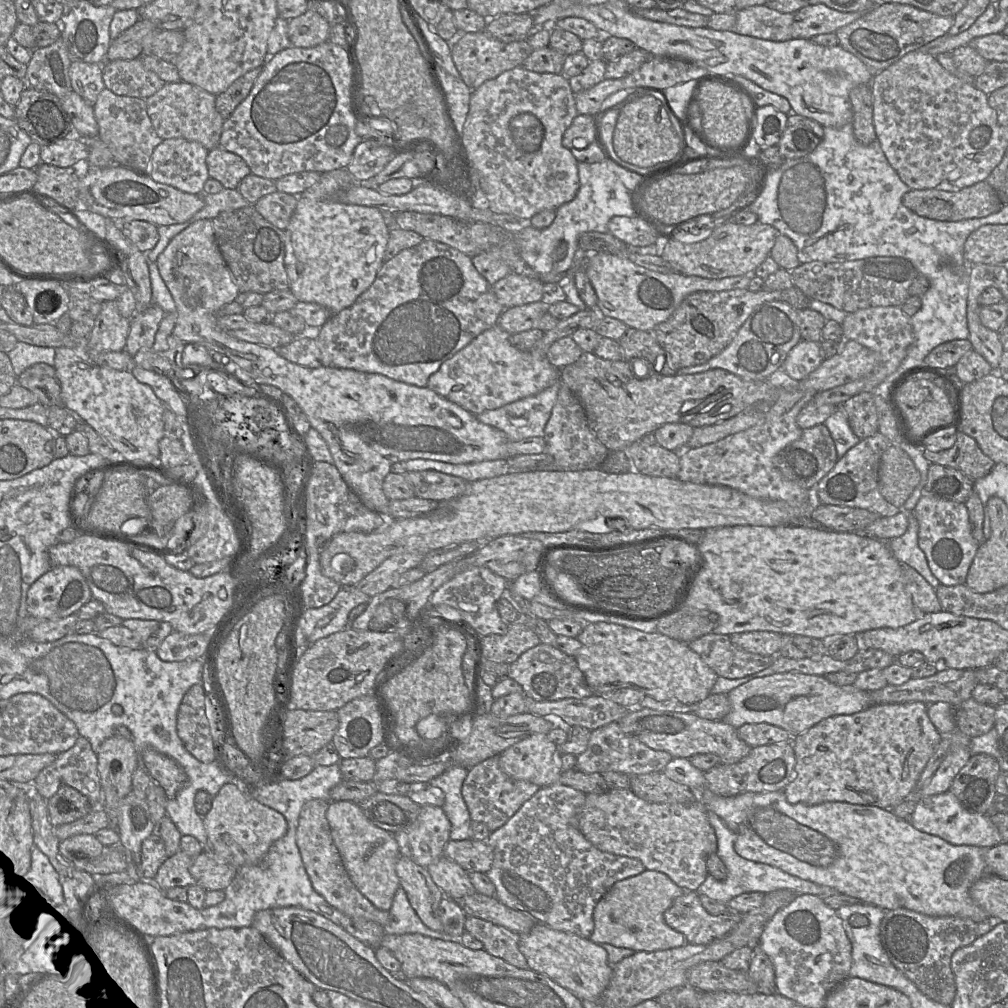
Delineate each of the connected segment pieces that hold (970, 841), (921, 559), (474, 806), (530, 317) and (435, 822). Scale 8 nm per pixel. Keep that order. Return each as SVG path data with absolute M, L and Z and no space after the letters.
M950 790L917 800L911 823L916 829L938 836L953 845L991 848L1001 843L1000 833L990 815L967 810Z
M909 512L909 525L907 531L900 537L885 541L893 556L902 564L914 568L935 590L941 584L932 574L926 556L918 545L919 524Z
M495 755L468 770L462 786L462 796L471 821L481 822L493 832L503 826L539 789L540 787L533 783L508 776L500 767L499 755Z
M537 301L506 308L499 318L498 326L510 336L530 330L535 328L535 323L548 312L548 307L543 301Z
M425 805L420 807L419 815L410 827L393 836L400 855L427 869L443 856L450 832L451 823L443 809Z

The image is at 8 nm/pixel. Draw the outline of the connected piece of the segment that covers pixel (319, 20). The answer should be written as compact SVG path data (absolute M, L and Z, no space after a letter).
M313 8L288 21L288 38L291 46L312 48L329 39L330 24Z

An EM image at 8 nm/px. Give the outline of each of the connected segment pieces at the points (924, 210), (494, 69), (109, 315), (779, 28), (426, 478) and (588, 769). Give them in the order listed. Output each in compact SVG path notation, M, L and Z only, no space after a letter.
M986 180L957 191L947 191L937 188L911 189L904 194L902 202L917 215L939 221L983 218L998 212L1003 206L997 192Z
M485 30L460 33L450 44L454 65L463 82L471 90L478 88L487 80L496 78L505 71L521 67L534 50L527 40L504 43L493 38Z
M117 301L102 302L102 308L90 333L88 353L123 351L128 334L129 319L120 314Z
M758 5L735 11L736 24L732 31L759 39L783 42L793 39L792 24L794 22L794 13L782 13L769 8L767 5Z
M436 470L411 471L405 478L414 490L415 496L436 501L448 501L464 494L469 482Z
M618 721L611 722L591 732L588 746L576 759L576 769L585 773L620 772L627 775L664 772L673 757L666 751L654 750L636 737L624 733Z

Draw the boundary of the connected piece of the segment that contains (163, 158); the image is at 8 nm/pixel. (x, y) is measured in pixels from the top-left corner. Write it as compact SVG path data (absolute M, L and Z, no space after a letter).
M183 138L163 140L153 151L146 173L156 182L170 185L180 191L190 194L202 194L206 180L209 178L206 157L208 150L200 143Z

